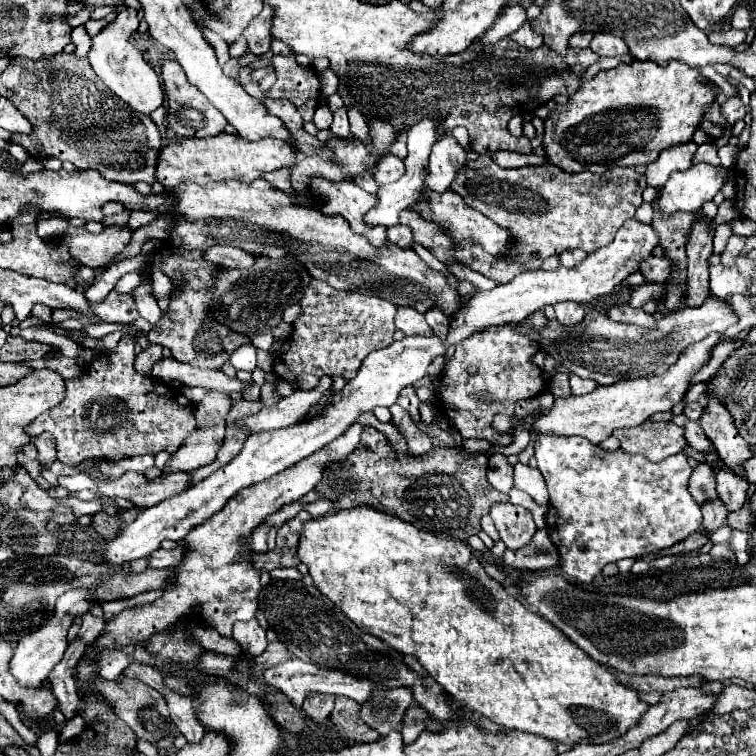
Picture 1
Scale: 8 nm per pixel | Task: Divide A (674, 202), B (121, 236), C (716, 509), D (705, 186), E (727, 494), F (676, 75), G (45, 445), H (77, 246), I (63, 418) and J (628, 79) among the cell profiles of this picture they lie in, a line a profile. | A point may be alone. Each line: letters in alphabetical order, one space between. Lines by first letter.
A D
B H
C
E
F J
G
I

